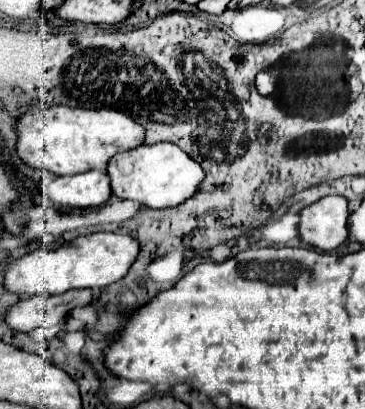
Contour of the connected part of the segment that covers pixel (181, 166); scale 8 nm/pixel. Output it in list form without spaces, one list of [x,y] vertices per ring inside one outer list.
[[[167,141],[153,145],[139,145],[125,153],[117,153],[115,159],[109,159],[107,173],[111,179],[113,195],[117,195],[119,199],[135,201],[141,207],[151,209],[175,207],[187,201],[197,193],[199,183],[205,177],[203,169],[183,149]]]

